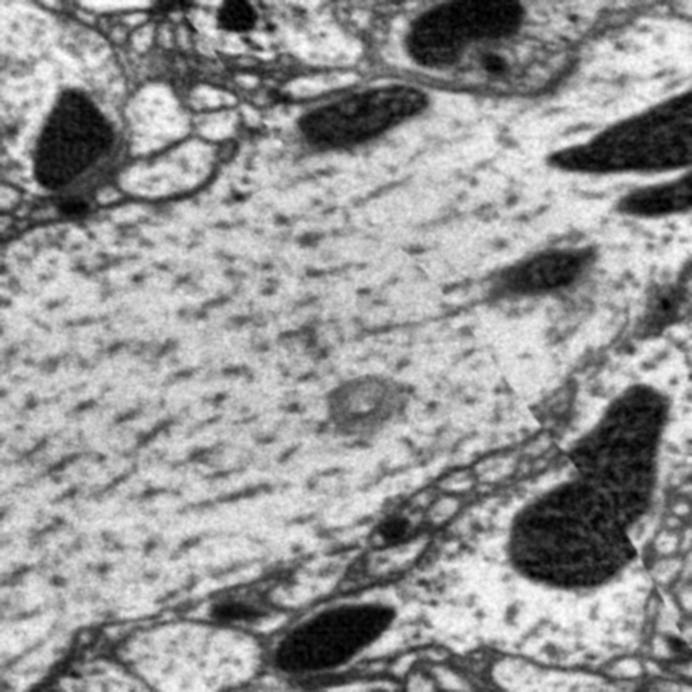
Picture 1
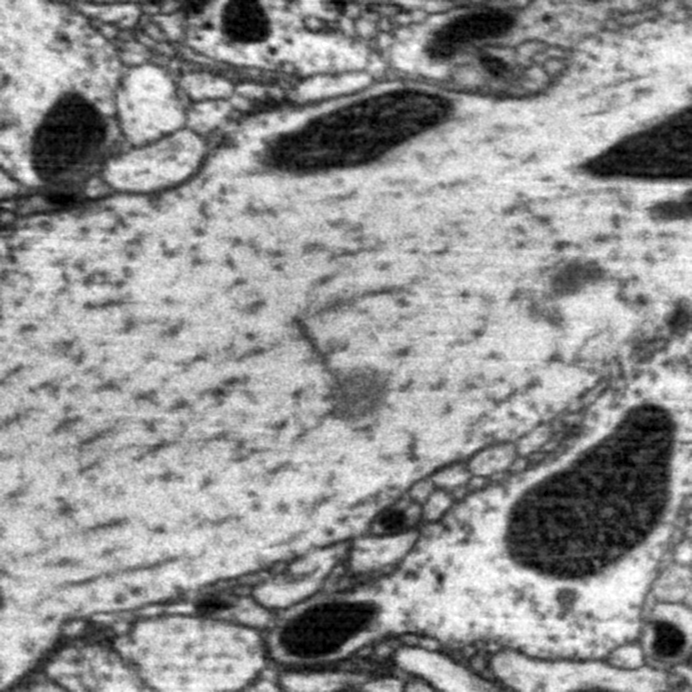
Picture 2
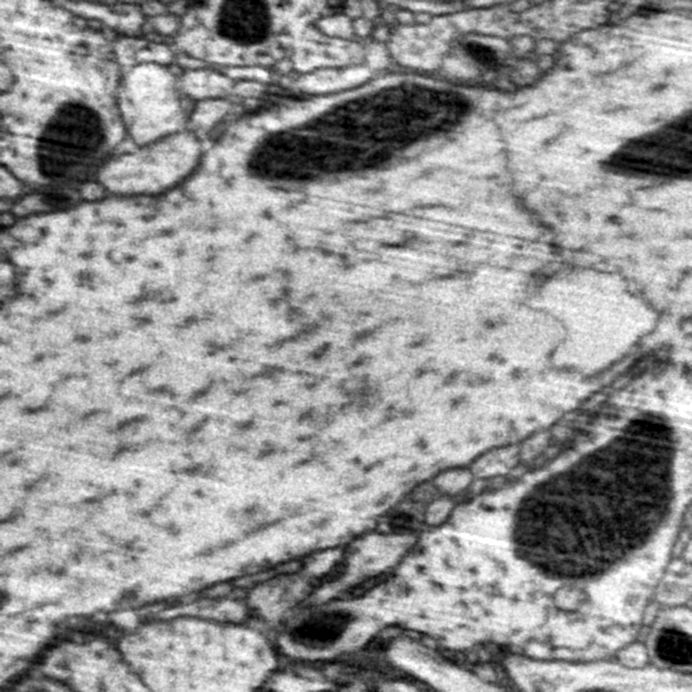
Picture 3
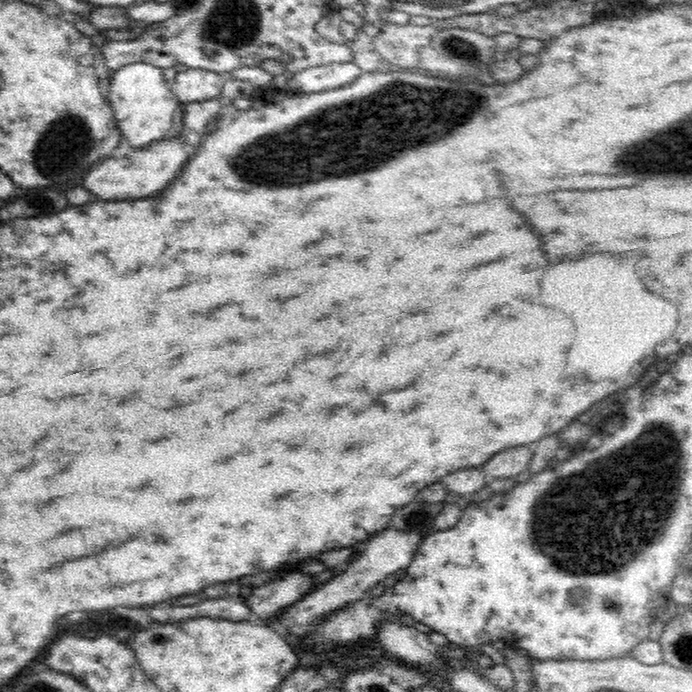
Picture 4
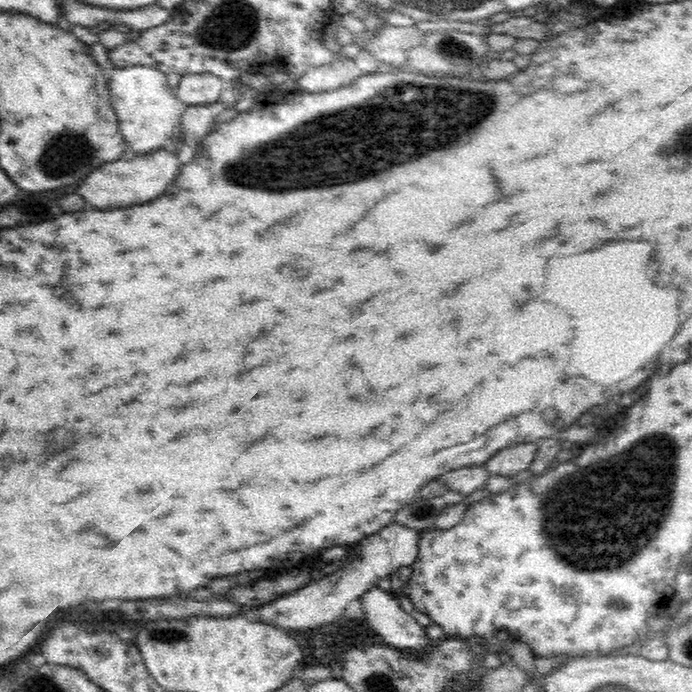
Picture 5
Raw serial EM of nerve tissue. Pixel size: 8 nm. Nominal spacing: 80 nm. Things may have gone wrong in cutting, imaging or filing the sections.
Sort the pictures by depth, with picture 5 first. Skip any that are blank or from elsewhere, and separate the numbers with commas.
5, 4, 3, 2, 1

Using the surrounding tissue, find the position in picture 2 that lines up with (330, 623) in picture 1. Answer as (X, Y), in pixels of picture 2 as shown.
(322, 614)

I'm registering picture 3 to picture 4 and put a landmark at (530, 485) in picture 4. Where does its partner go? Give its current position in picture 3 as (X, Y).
(521, 488)

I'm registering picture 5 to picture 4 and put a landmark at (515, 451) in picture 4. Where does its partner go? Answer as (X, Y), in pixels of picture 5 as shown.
(515, 447)

